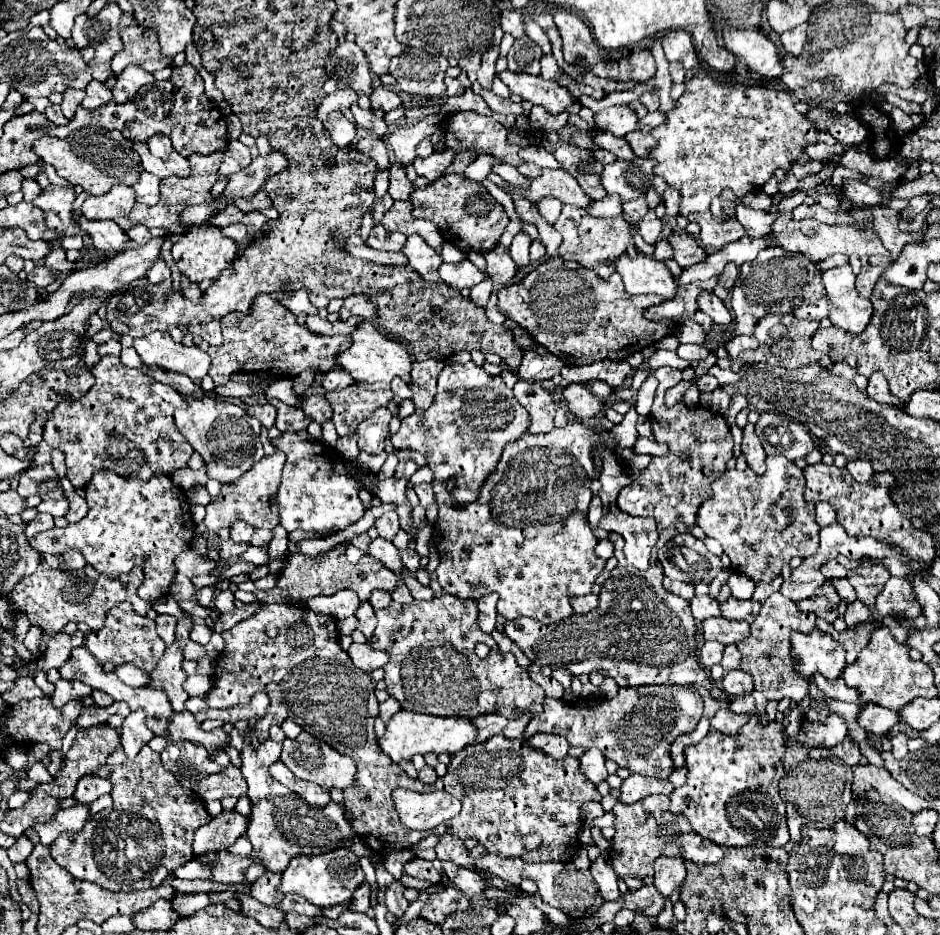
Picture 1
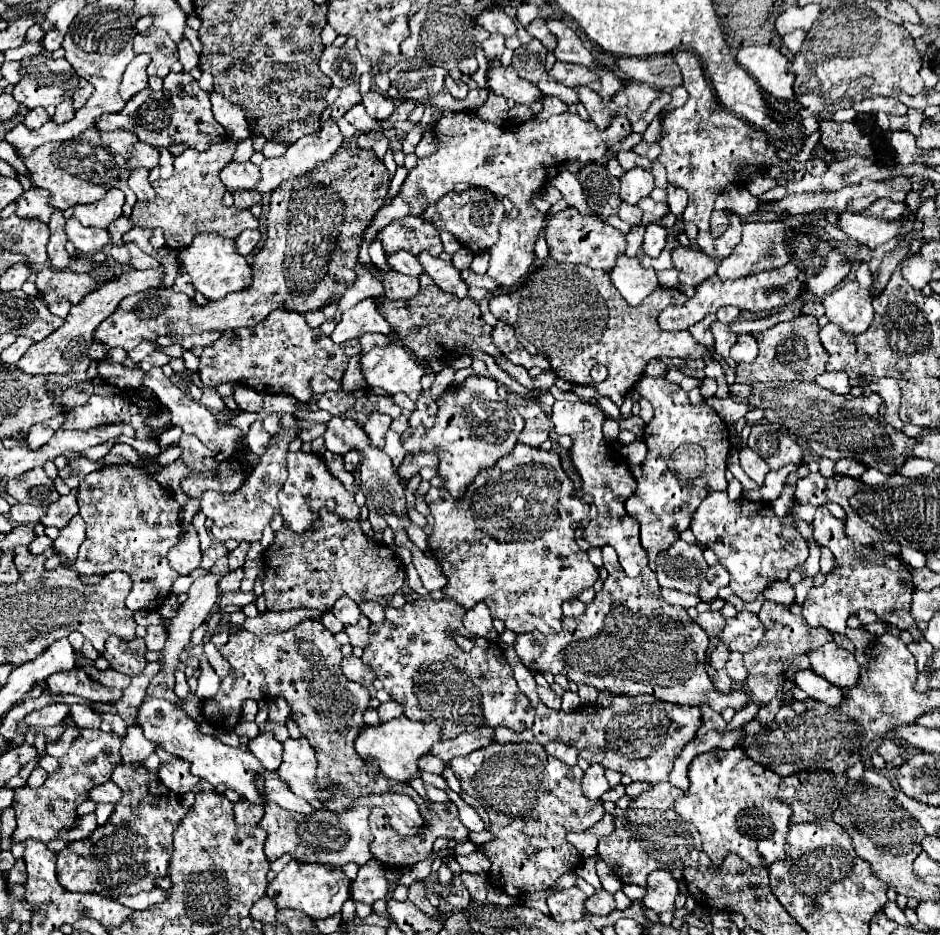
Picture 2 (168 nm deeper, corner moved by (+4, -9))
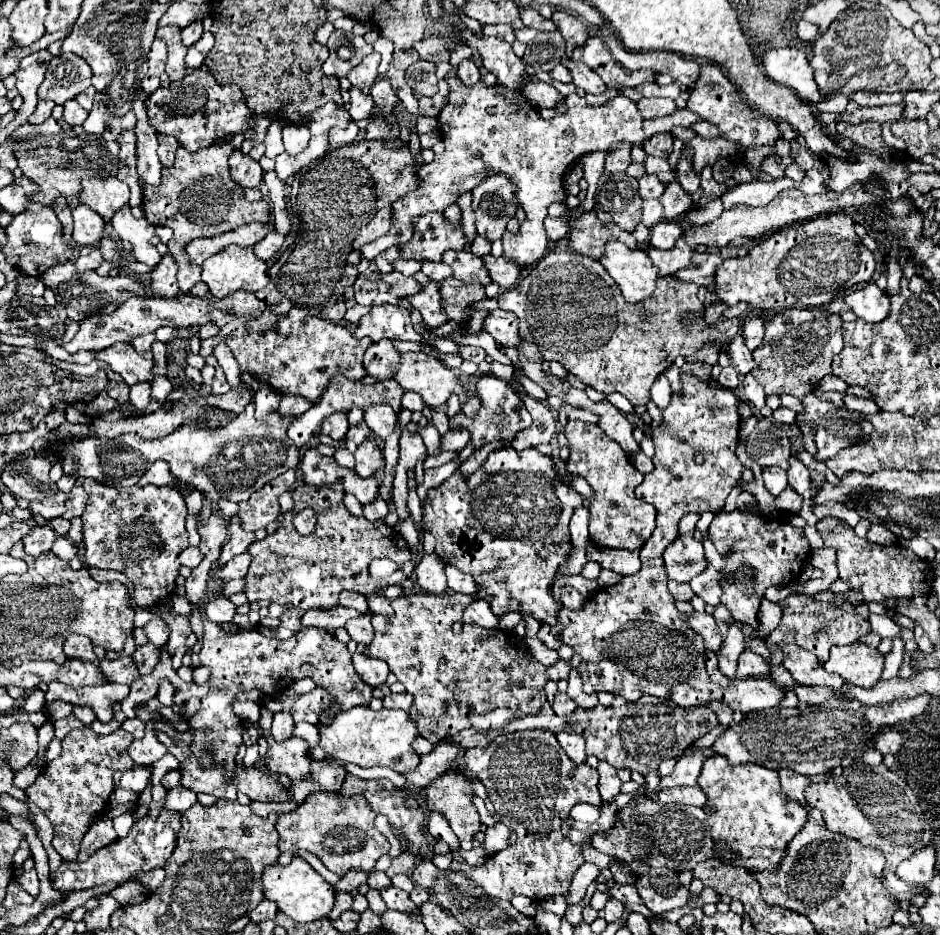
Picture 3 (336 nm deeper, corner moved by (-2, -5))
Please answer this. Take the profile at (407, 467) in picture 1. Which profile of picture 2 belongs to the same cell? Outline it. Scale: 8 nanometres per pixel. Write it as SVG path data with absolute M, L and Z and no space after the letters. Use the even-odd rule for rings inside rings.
M406 454L406 458L402 460L398 472L400 478L410 480L414 474L418 474L424 466L434 466L436 464L436 454Z

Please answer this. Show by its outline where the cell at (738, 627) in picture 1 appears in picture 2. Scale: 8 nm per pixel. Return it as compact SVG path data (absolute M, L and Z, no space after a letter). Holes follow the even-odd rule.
M738 612L736 618L726 620L726 626L722 634L718 634L718 640L728 644L734 652L750 652L760 638L764 636L764 626L752 612Z

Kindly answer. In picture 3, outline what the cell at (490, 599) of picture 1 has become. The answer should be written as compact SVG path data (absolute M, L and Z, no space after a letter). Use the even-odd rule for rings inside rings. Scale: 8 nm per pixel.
M474 600L470 606L466 606L466 610L462 614L462 622L482 626L482 628L496 628L498 626L498 618L490 610L490 604L484 600Z

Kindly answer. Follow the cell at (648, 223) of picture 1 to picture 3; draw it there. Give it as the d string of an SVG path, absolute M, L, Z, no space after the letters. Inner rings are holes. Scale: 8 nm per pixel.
M662 220L650 230L650 246L666 250L666 248L672 248L680 236L682 236L682 228L676 222Z

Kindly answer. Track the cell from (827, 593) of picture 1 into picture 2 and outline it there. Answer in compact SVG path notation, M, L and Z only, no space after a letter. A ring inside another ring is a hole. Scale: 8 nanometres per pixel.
M820 506L814 514L814 538L818 544L830 548L835 558L835 568L826 574L826 582L818 588L812 588L806 596L806 602L802 606L802 616L810 626L824 626L830 632L840 632L844 634L846 630L846 620L850 614L856 610L870 610L878 616L880 622L888 622L888 616L894 614L894 626L900 630L908 630L914 638L922 638L922 632L916 628L916 622L912 620L908 608L910 608L910 598L912 598L912 574L902 568L898 560L892 558L892 566L864 566L856 553L860 548L857 544L848 540L844 534L842 520L834 518L826 506Z

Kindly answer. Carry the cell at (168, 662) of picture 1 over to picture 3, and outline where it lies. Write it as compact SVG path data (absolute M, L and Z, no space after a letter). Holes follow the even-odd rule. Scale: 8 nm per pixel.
M230 518L230 524L228 524L228 532L230 532L230 540L226 542L226 546L222 548L222 554L220 554L220 566L224 562L228 562L230 558L242 554L248 550L248 546L252 542L256 542L256 534L254 532L248 532L248 530L242 530L242 522L238 522L238 518Z

